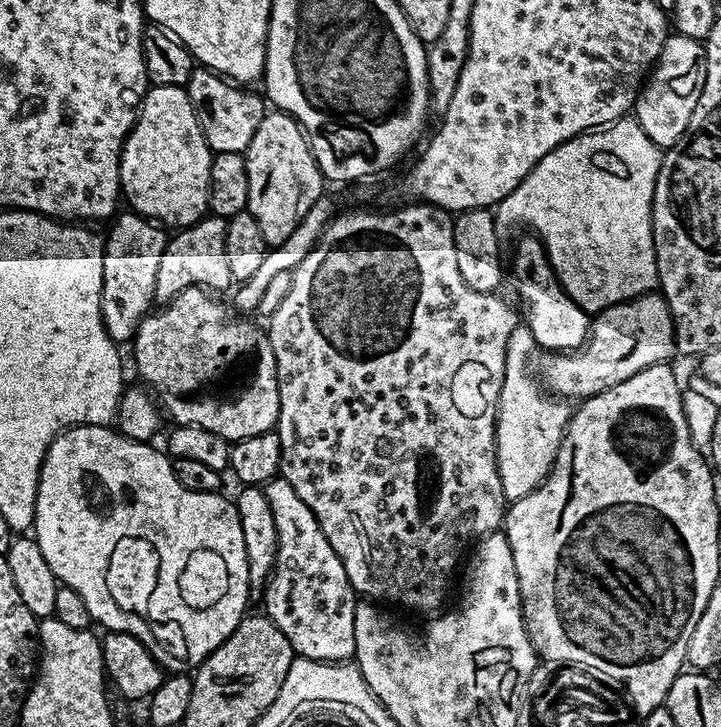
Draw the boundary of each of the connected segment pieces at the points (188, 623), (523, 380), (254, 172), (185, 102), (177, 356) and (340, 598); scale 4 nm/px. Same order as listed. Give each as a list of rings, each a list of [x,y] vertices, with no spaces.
[[[77,424],[74,428],[65,428],[64,431],[57,436],[56,441],[49,446],[48,452],[44,456],[44,465],[40,468],[40,488],[36,491],[34,539],[38,542],[42,554],[46,558],[46,562],[50,562],[50,570],[54,570],[57,581],[59,581],[63,587],[73,588],[74,590],[78,590],[78,594],[82,594],[82,598],[85,600],[86,606],[90,610],[93,621],[95,621],[97,625],[101,624],[101,629],[109,632],[125,632],[134,638],[138,638],[138,642],[142,642],[142,646],[146,646],[146,650],[159,662],[161,668],[172,674],[184,674],[189,670],[199,668],[200,663],[240,625],[241,620],[243,620],[246,615],[246,609],[244,609],[244,607],[248,604],[248,596],[250,597],[250,589],[248,587],[248,563],[246,562],[246,542],[242,538],[242,522],[238,518],[238,510],[236,509],[235,503],[233,503],[229,497],[227,500],[224,494],[220,492],[195,492],[194,490],[186,490],[186,486],[182,486],[182,482],[178,482],[173,461],[169,459],[161,449],[160,453],[158,449],[151,448],[152,446],[151,443],[132,440],[129,436],[122,436],[119,431],[112,426],[102,424]]]
[[[508,374],[500,392],[500,406],[496,410],[496,461],[504,499],[508,502],[530,494],[543,484],[568,427],[570,408],[564,405],[567,403],[555,395],[545,394],[541,385],[536,384],[524,376]]]
[[[279,110],[269,111],[262,118],[254,138],[248,143],[246,174],[250,174],[249,214],[258,222],[262,238],[269,246],[281,244],[302,222],[306,210],[325,195],[326,181],[314,158],[304,129],[293,116]]]
[[[178,86],[149,87],[136,125],[120,151],[120,191],[126,204],[128,200],[127,207],[172,230],[183,230],[203,220],[208,212],[213,155],[187,91]]]
[[[199,286],[187,288],[145,316],[134,337],[136,372],[145,380],[147,391],[152,393],[163,415],[173,420],[173,425],[202,426],[229,442],[271,432],[280,417],[280,395],[274,350],[267,331],[263,327],[255,328],[248,318],[232,320],[230,308],[228,313],[227,306],[212,296],[215,295]]]
[[[283,478],[269,480],[263,485],[266,502],[270,502],[270,514],[274,514],[274,526],[278,534],[276,547],[276,564],[272,568],[272,575],[268,577],[262,599],[263,611],[269,620],[290,638],[290,646],[296,651],[297,657],[306,660],[327,660],[329,662],[348,662],[355,657],[356,643],[354,642],[354,610],[358,603],[357,593],[350,586],[350,578],[346,578],[346,570],[334,554],[334,546],[326,542],[326,534],[322,534],[322,526],[318,526],[318,518],[294,494],[294,486]]]

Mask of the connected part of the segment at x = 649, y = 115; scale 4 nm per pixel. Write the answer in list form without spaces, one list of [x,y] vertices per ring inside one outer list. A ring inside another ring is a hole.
[[[679,34],[669,35],[644,87],[640,89],[634,109],[636,123],[642,126],[653,144],[667,150],[680,139],[690,122],[690,114],[694,114],[694,106],[698,106],[698,98],[705,82],[704,44]]]

